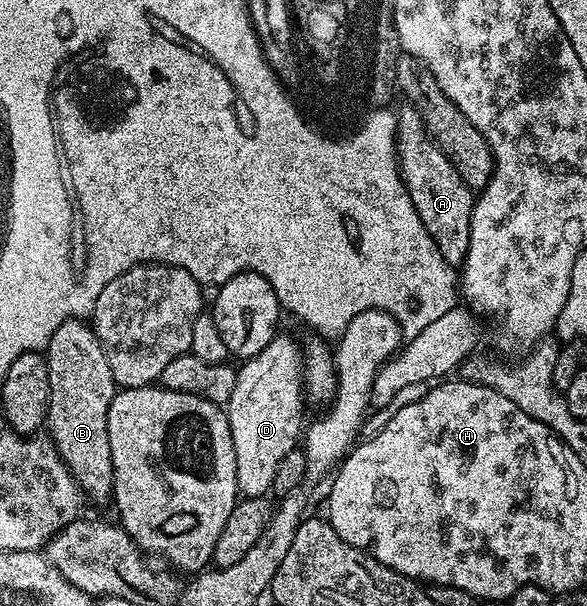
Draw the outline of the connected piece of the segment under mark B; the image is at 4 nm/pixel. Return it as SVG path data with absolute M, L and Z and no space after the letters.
M72 318L55 328L45 359L51 380L49 411L45 417L47 437L55 444L86 499L108 503L113 496L113 465L111 440L107 440L107 412L115 383L103 344L88 321Z

